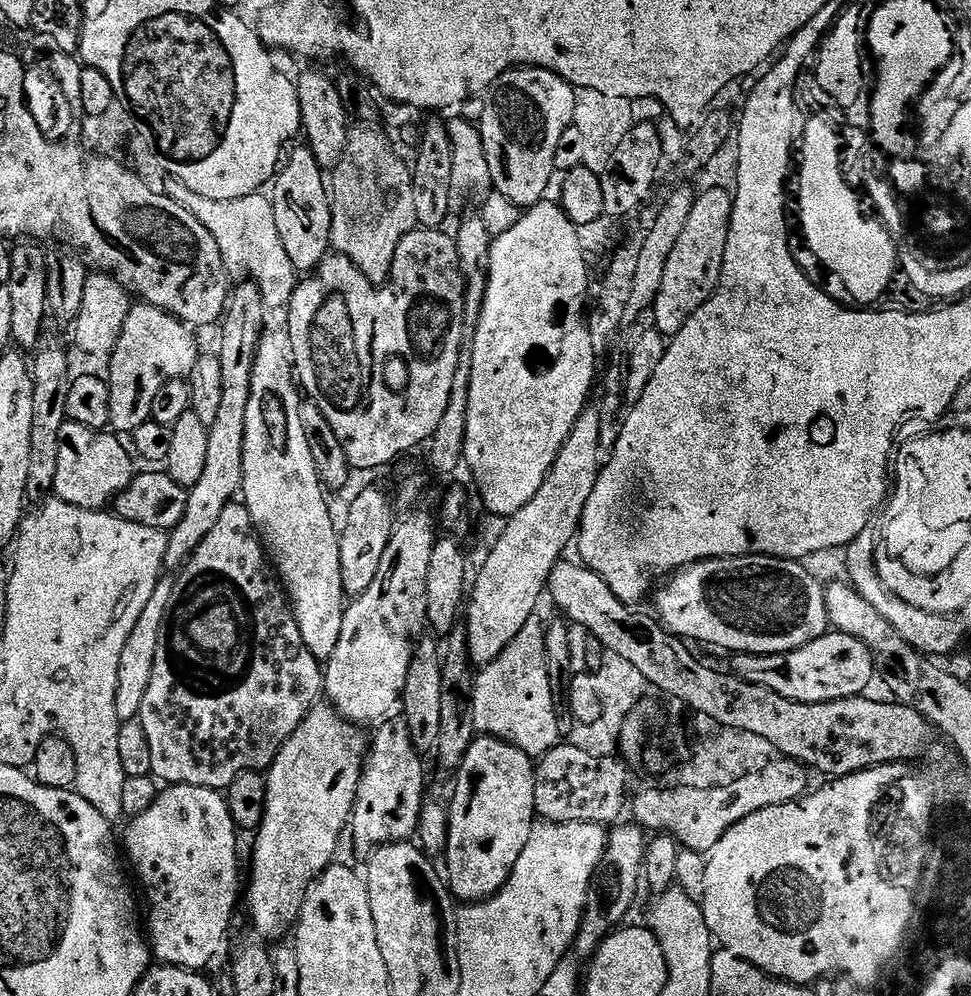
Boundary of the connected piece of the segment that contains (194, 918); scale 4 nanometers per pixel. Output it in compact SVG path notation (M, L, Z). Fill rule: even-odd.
M174 784L157 795L146 814L135 817L129 824L132 825L124 840L122 836L122 848L128 851L128 860L136 867L136 876L152 907L148 912L148 924L146 920L152 955L161 965L203 973L208 970L204 968L219 958L228 940L236 899L242 896L240 860L236 857L238 829L228 809L225 793L215 788Z

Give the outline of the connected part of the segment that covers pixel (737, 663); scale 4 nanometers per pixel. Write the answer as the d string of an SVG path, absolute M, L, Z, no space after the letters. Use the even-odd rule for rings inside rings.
M835 630L825 632L822 638L810 642L793 652L779 652L769 656L754 656L751 654L736 654L731 657L731 671L749 684L759 684L769 688L771 692L782 694L782 698L797 700L803 704L821 704L831 700L845 700L851 696L859 696L867 693L868 683L872 675L877 675L878 669L875 660L872 659L872 652L858 638L850 634L842 634Z

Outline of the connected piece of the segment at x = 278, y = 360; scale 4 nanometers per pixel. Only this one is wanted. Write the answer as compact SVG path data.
M265 335L253 366L242 450L242 503L282 581L306 650L310 650L316 660L326 662L338 647L346 607L340 538L302 426L302 392L294 375L294 365L285 341L280 340Z

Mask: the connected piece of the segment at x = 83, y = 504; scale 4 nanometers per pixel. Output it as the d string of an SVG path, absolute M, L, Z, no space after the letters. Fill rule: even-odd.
M71 422L64 423L62 430L58 430L58 474L55 495L76 508L107 509L116 497L126 490L126 486L130 486L134 475L133 453L126 444L124 449L124 444L119 439L123 440L108 430L87 428Z

